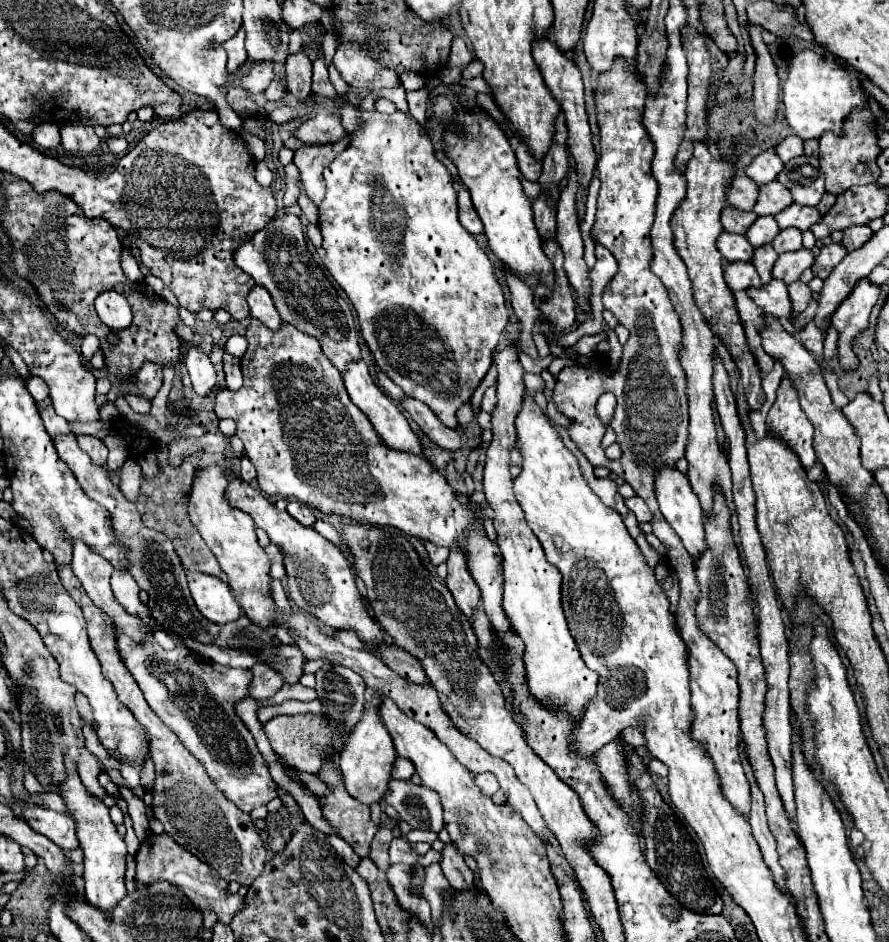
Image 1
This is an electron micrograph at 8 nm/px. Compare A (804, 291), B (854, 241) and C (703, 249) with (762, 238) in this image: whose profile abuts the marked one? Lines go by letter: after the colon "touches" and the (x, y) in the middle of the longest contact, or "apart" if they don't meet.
A: apart
B: apart
C: apart

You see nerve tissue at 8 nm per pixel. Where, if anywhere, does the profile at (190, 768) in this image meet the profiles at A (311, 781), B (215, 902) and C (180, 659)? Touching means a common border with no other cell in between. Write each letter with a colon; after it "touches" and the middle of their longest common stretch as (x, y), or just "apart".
A: apart
B: touches (196, 856)
C: touches (173, 731)

